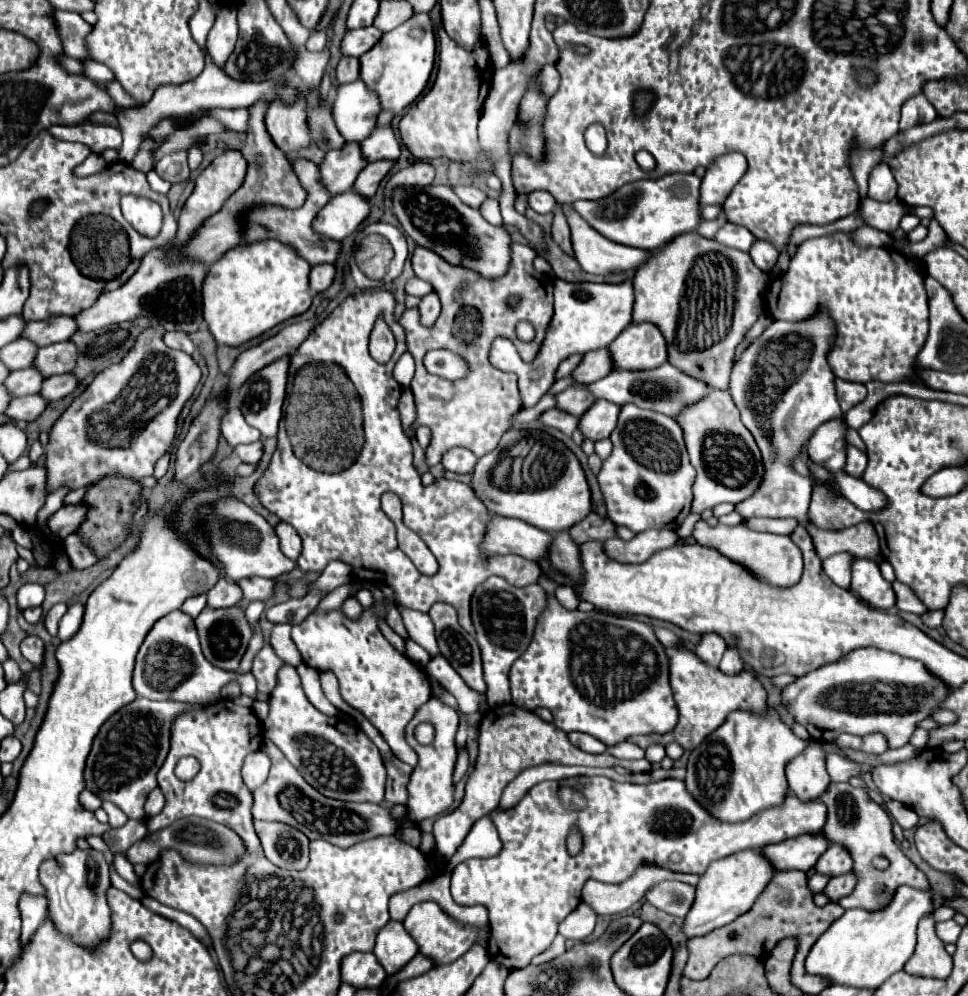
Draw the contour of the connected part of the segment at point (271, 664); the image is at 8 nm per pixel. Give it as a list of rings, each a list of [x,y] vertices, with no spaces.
[[[264,645],[256,657],[254,657],[254,665],[252,665],[252,675],[258,681],[258,691],[260,693],[272,693],[272,689],[276,687],[276,675],[278,669],[284,665],[284,661],[274,653],[272,645]]]

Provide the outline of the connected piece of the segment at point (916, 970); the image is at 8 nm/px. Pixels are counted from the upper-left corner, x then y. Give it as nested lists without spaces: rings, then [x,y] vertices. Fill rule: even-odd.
[[[928,915],[918,925],[918,945],[910,961],[904,965],[910,975],[924,975],[944,979],[952,971],[952,957],[946,953],[944,943],[934,933],[934,917]]]

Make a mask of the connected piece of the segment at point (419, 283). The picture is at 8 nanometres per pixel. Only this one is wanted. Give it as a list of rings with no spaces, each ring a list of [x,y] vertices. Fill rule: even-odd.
[[[414,277],[414,279],[410,279],[410,281],[406,283],[406,293],[408,293],[408,295],[424,297],[424,295],[426,295],[426,293],[430,293],[430,291],[432,291],[432,287],[430,287],[426,281],[418,279],[418,277]]]

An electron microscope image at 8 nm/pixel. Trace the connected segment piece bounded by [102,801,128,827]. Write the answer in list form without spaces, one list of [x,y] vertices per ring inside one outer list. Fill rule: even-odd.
[[[104,801],[104,803],[102,803],[102,809],[108,813],[112,827],[120,827],[120,825],[124,825],[124,823],[128,821],[128,817],[126,817],[116,805],[112,805],[110,801]]]

